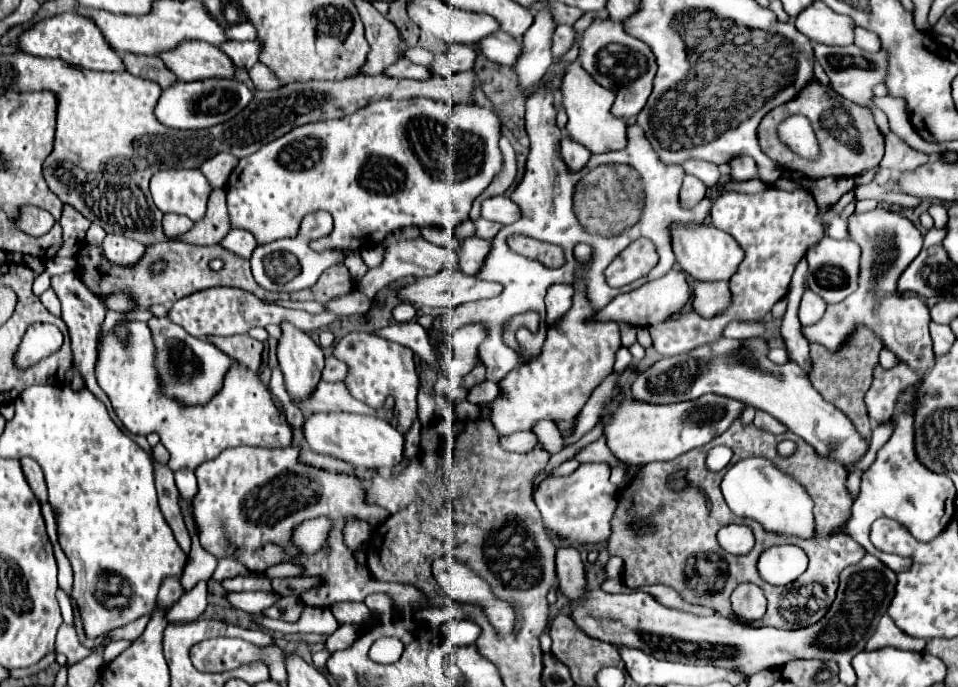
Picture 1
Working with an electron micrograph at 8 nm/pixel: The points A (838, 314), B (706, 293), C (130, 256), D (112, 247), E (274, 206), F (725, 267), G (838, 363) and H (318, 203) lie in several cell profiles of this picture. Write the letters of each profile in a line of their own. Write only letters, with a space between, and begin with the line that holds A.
A
B
C D
E H
F
G

